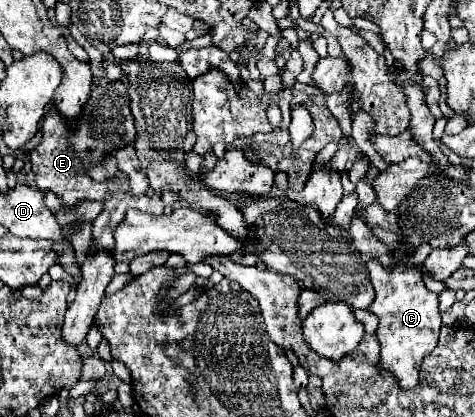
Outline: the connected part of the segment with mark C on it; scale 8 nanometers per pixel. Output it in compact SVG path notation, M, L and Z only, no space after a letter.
M370 260L368 272L376 292L376 298L368 306L368 312L378 316L376 330L376 338L380 344L378 368L394 374L402 390L410 390L418 384L418 370L422 358L428 352L432 352L438 342L438 332L442 326L438 312L438 294L430 292L424 286L422 272L418 268L396 266L394 270L388 270L378 260Z

